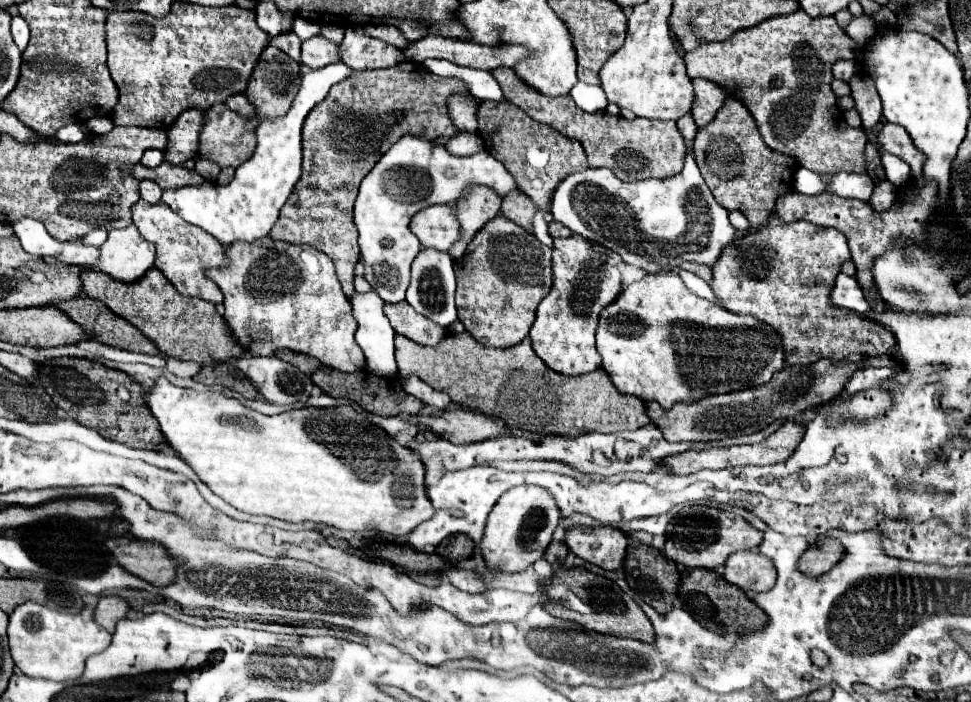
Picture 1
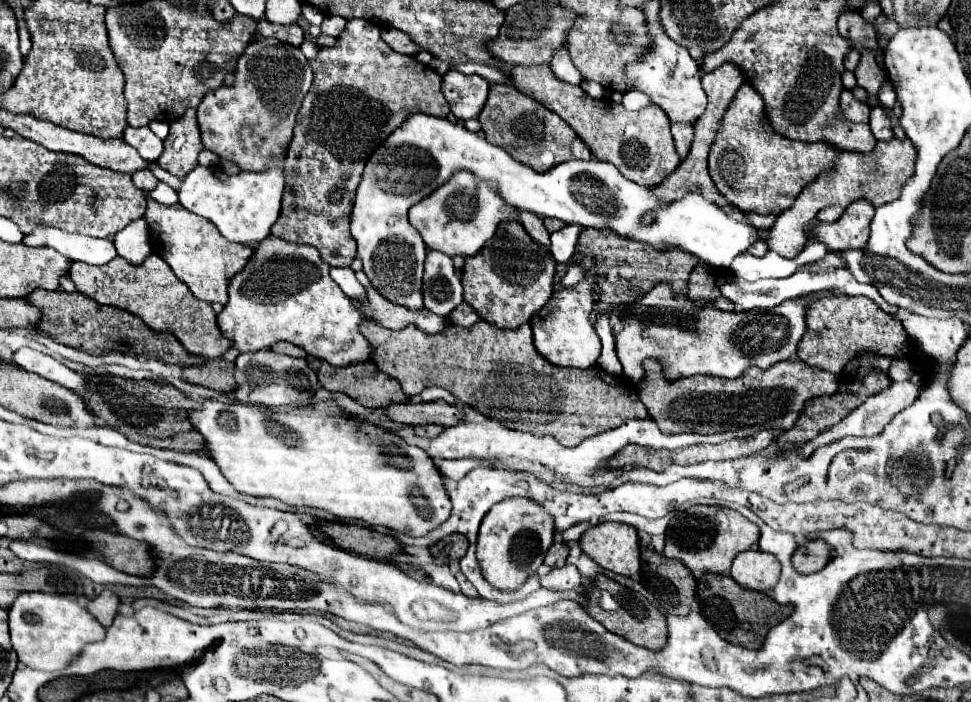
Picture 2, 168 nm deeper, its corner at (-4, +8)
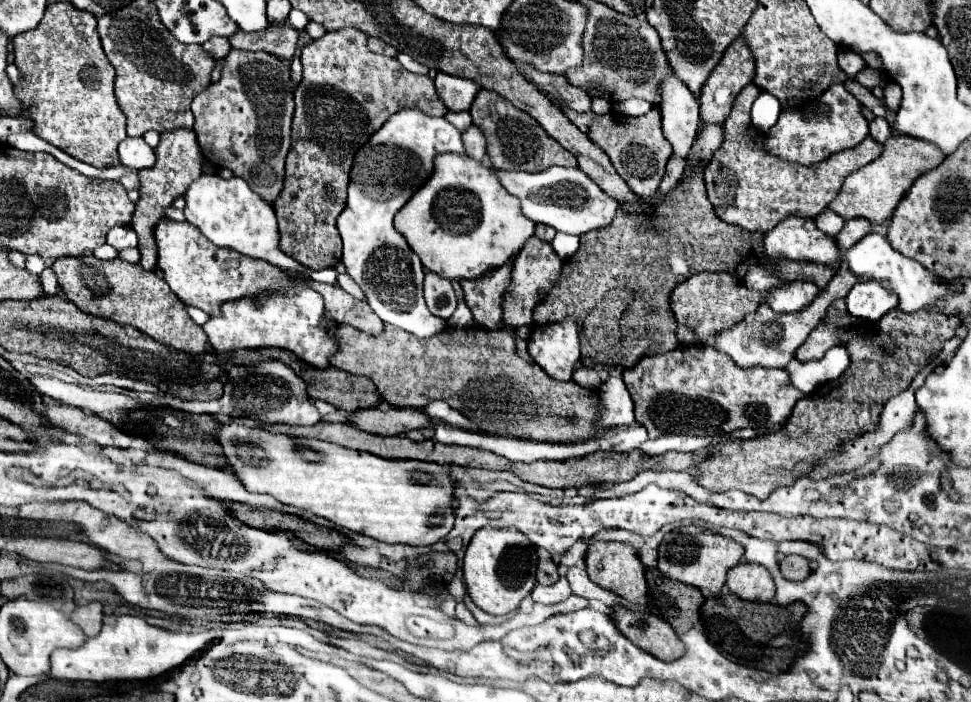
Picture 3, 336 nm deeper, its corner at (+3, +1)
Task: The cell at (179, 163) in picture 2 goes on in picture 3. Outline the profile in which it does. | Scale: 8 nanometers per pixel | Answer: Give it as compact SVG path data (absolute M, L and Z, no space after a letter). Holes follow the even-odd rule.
M178 128L174 132L164 132L160 136L160 144L156 146L156 164L150 170L140 170L140 200L136 202L136 210L132 216L132 230L138 234L138 250L142 254L140 264L144 270L156 268L156 244L154 244L154 226L164 218L164 210L172 206L172 202L186 194L188 186L202 176L202 152L196 142L196 134L188 128Z

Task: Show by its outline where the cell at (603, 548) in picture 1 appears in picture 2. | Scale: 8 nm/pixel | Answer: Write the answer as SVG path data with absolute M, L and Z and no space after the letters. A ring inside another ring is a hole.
M599 523L581 535L579 545L585 555L613 573L631 577L639 571L639 539L631 525Z

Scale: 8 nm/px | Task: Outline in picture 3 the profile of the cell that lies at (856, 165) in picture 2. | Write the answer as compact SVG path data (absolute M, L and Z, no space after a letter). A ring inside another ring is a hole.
M892 136L890 140L884 142L884 152L878 160L846 176L840 194L836 196L836 200L830 202L828 208L840 214L844 220L862 216L872 224L882 224L892 216L894 208L898 206L902 196L910 190L914 180L926 174L928 170L936 168L944 158L946 158L944 152L936 144L928 144L924 140L910 136Z

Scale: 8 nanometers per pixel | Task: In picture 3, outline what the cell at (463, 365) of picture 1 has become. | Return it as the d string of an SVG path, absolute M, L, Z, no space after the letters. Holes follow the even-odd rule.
M384 324L382 334L364 334L352 326L338 326L338 350L330 364L366 376L376 384L378 394L394 408L424 408L430 400L444 400L464 414L482 432L524 438L536 442L578 442L602 434L596 428L598 396L576 382L550 378L538 364L516 354L512 330L446 328L430 338L416 338L410 332ZM570 418L574 422L570 422Z

